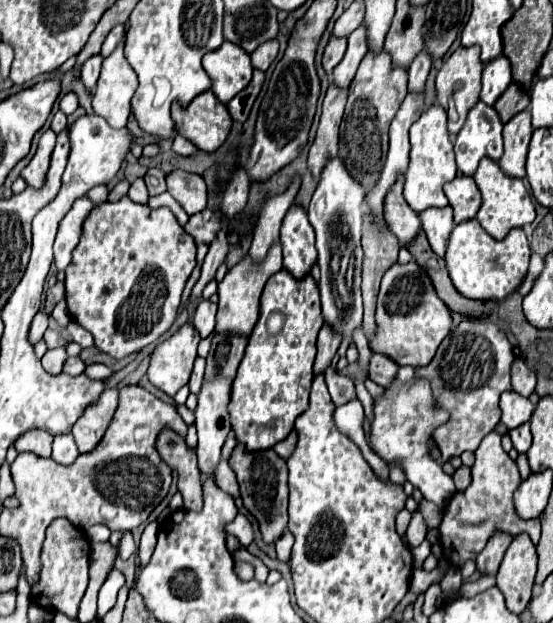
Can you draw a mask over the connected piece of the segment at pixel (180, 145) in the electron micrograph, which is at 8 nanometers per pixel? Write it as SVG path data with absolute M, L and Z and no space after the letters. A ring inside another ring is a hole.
M177 135L175 141L173 141L173 151L179 153L179 155L193 155L193 153L197 153L197 147L189 139Z

